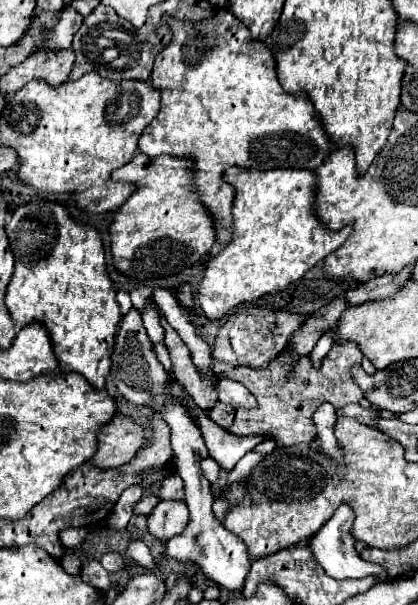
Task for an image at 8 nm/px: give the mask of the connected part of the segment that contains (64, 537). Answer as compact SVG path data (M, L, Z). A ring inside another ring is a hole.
M68 528L68 530L64 530L64 532L60 534L60 540L62 540L62 544L64 544L66 548L76 550L76 548L80 548L80 544L84 542L86 535L86 528Z

